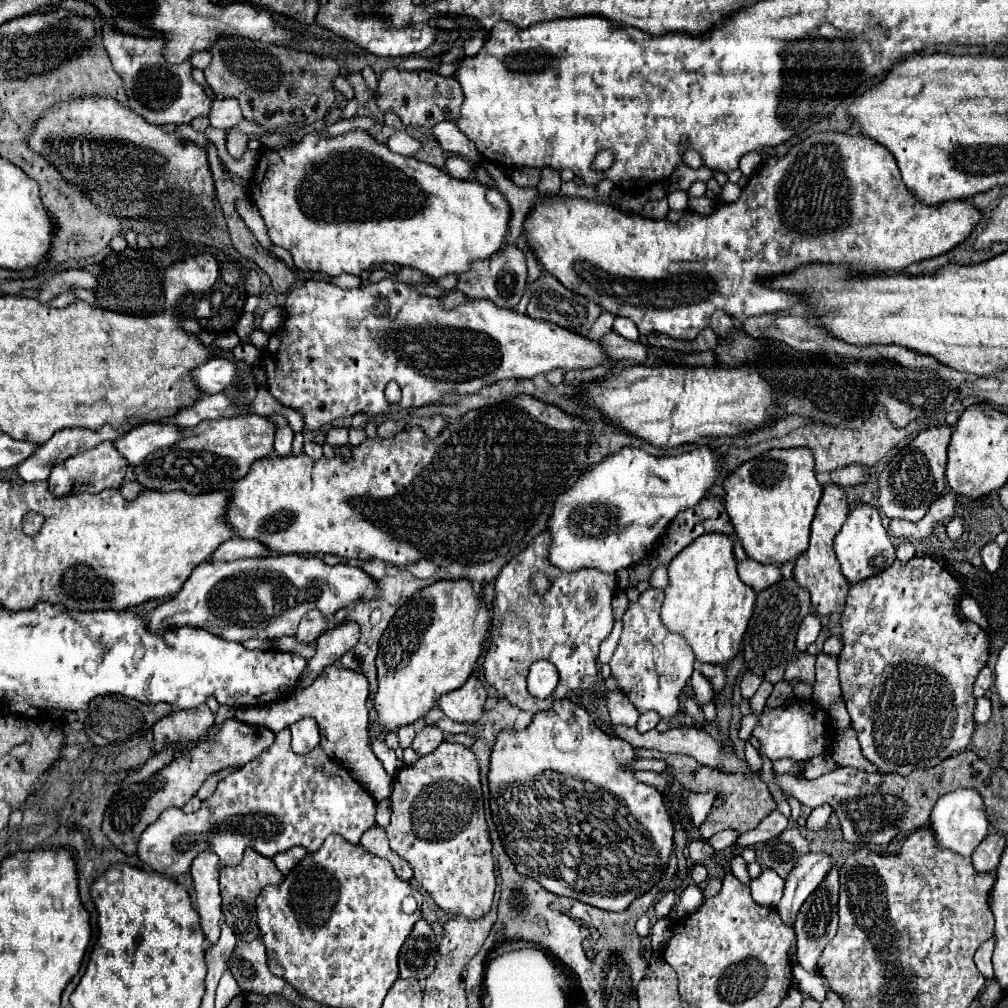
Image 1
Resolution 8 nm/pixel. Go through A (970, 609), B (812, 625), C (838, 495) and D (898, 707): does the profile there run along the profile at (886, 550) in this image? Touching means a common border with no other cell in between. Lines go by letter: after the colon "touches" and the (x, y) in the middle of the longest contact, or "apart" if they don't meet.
A: apart
B: apart
C: touches (835, 553)
D: touches (875, 574)

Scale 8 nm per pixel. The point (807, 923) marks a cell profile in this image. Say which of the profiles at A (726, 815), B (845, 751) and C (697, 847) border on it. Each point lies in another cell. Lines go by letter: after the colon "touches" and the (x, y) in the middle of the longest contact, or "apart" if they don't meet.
A: apart
B: apart
C: apart

